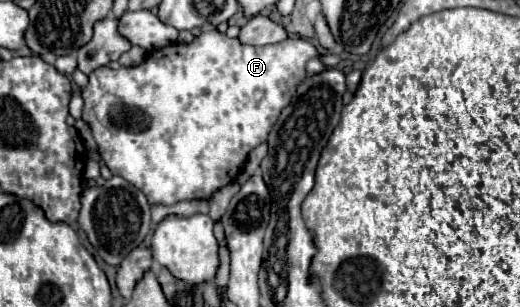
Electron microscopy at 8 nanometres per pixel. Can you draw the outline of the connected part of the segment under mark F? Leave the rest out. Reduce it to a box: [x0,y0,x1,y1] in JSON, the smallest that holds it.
[83,31,319,205]

